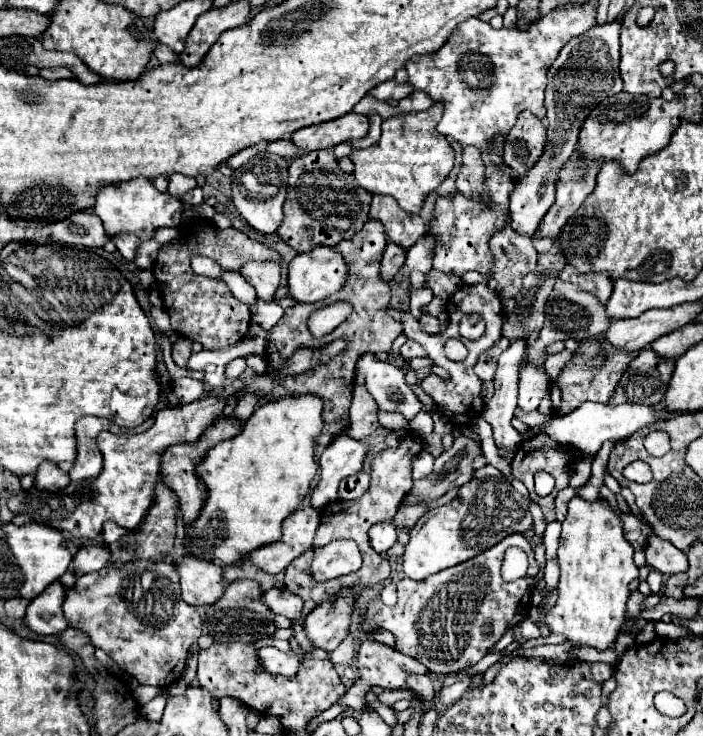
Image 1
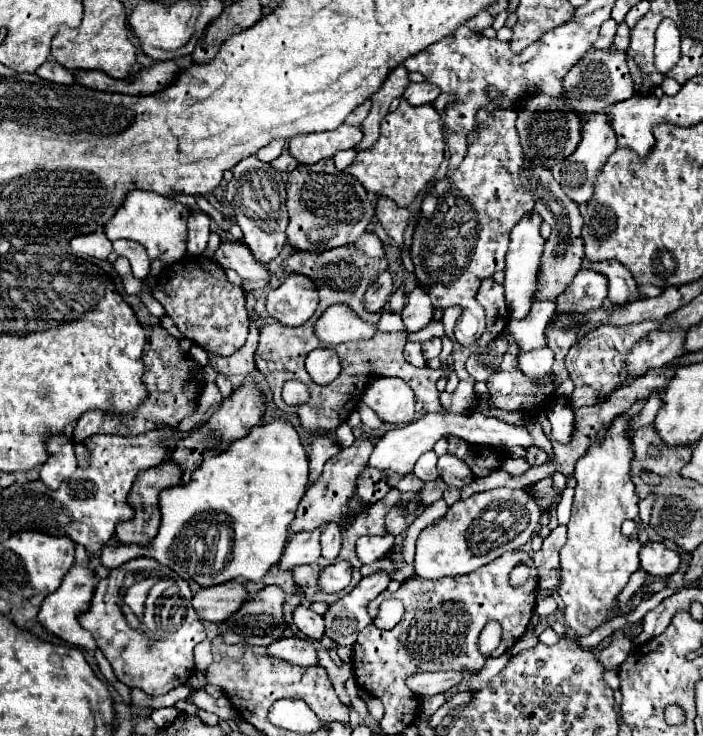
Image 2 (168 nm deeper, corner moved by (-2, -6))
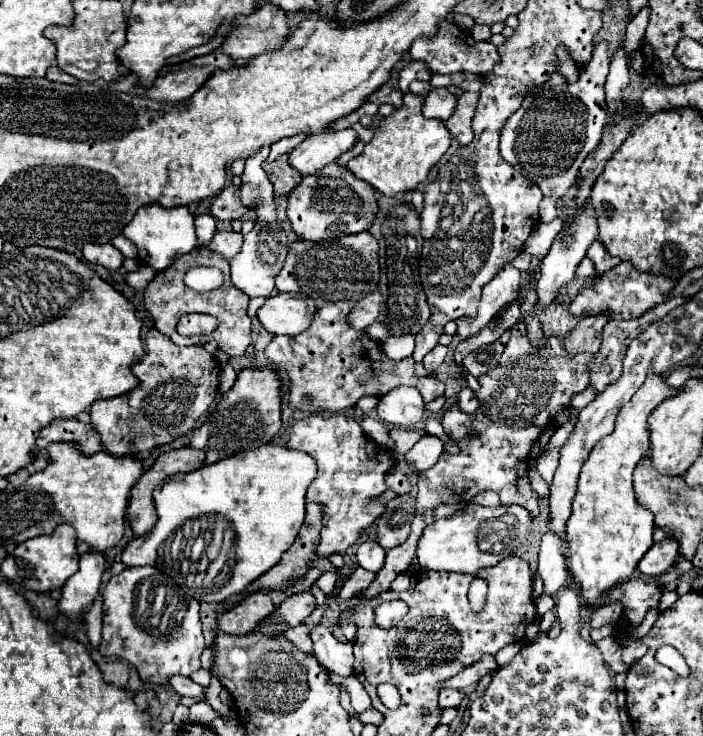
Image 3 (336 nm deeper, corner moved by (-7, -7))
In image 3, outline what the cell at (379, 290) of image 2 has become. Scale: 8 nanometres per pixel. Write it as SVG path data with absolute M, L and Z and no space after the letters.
M380 290L368 294L366 298L362 298L350 312L348 316L348 322L354 326L354 328L368 328L370 324L374 324L382 312L382 306L384 306L384 296Z

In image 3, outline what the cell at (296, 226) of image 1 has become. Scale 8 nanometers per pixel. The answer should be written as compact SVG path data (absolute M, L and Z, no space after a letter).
M324 174L302 176L300 184L288 194L288 220L298 238L320 242L320 240L338 240L348 234L364 232L372 226L378 212L378 202L374 188L356 176L332 178Z

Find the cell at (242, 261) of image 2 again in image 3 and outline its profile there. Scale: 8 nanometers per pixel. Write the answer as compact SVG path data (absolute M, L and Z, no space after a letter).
M216 232L212 244L208 246L212 252L222 254L226 260L232 260L232 256L236 256L240 252L244 238L238 232Z

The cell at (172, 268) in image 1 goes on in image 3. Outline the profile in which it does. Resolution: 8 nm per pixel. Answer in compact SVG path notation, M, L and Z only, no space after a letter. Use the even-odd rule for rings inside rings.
M204 246L194 248L192 252L188 252L188 256L180 256L180 260L176 260L176 264L172 264L172 268L166 268L164 272L158 272L156 278L148 284L148 288L144 292L144 306L152 314L152 318L156 322L156 328L160 332L164 332L166 336L170 336L172 342L176 342L180 346L190 346L190 344L198 344L198 342L216 340L220 350L226 352L228 356L244 356L246 348L250 346L250 318L246 314L248 300L250 298L244 292L240 292L240 288L232 286L230 264L224 260L224 256L216 256L216 252L212 252L210 248L204 248ZM198 266L220 268L222 274L224 274L224 286L204 293L188 288L184 284L184 276L190 268L198 268ZM188 312L202 312L202 314L214 316L218 320L218 328L208 336L198 336L198 338L180 336L176 332L176 324L178 324L178 318L182 314L188 314Z

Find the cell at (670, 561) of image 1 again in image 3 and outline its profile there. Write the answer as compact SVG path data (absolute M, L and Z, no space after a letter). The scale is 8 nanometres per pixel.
M666 538L666 540L662 540L662 542L656 542L656 544L644 554L644 558L642 558L640 564L638 564L638 570L640 570L642 574L660 578L662 574L666 574L666 572L674 566L676 556L678 556L678 542L672 540L672 538Z

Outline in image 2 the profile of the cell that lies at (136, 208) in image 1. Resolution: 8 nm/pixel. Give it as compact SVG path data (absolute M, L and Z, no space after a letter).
M131 191L115 213L115 217L105 225L105 233L109 241L117 239L131 239L141 243L147 249L149 259L157 259L163 265L171 265L179 261L187 253L187 217L189 209L175 199L161 197L153 191Z

